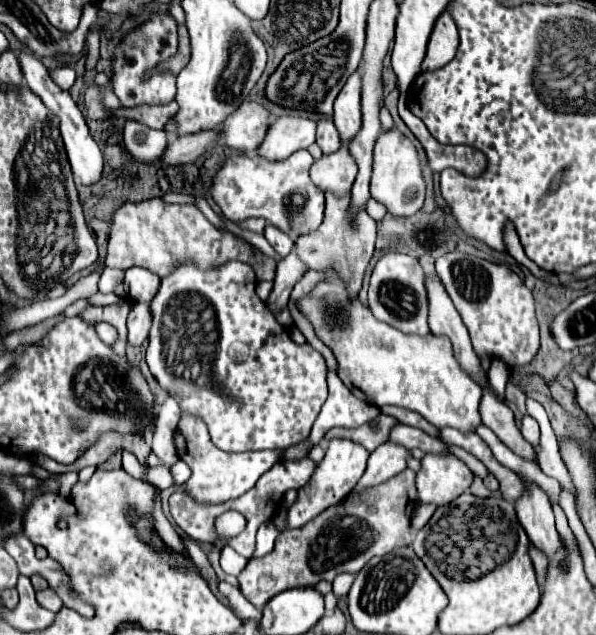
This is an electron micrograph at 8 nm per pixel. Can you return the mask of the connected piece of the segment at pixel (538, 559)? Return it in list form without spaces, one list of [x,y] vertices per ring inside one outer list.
[[[531,546],[531,560],[533,560],[533,566],[535,566],[535,572],[537,572],[537,580],[539,584],[543,586],[545,584],[545,576],[547,576],[547,568],[549,568],[549,560],[537,550]]]

